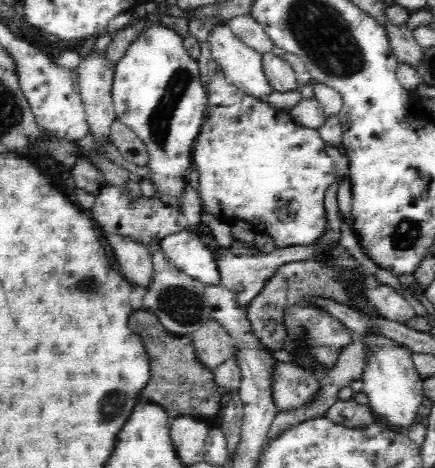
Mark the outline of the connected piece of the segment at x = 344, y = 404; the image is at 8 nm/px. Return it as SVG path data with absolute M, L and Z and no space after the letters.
M338 399L328 410L326 416L336 424L357 429L376 422L367 405L356 403L353 399Z

